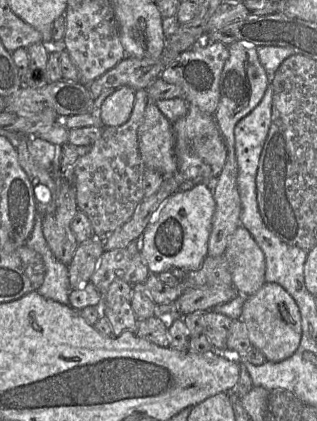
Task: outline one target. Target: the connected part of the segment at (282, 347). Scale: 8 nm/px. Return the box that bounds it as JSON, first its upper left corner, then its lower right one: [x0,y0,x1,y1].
[239,283,301,362]

